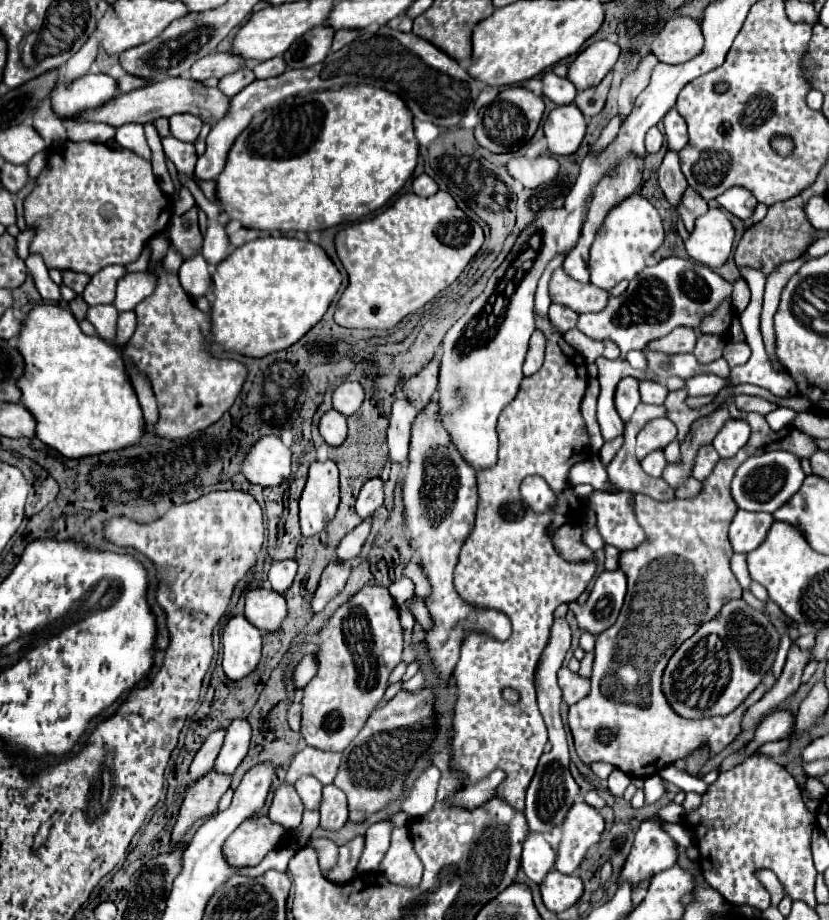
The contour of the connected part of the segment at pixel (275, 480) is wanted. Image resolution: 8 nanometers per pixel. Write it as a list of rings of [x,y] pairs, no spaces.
[[[275,435],[261,437],[243,461],[243,475],[261,487],[275,487],[291,475],[291,449]]]

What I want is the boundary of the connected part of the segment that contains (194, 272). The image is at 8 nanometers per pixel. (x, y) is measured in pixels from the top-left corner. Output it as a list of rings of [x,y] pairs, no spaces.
[[[201,253],[183,261],[179,269],[179,279],[185,293],[189,293],[189,297],[193,299],[203,297],[211,289],[211,271],[207,261],[201,257]]]

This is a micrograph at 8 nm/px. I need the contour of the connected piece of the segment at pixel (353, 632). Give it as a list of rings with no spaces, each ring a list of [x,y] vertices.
[[[363,587],[341,605],[319,633],[319,671],[303,695],[301,735],[321,751],[343,751],[363,729],[369,715],[381,705],[387,681],[403,653],[399,609],[385,587]]]

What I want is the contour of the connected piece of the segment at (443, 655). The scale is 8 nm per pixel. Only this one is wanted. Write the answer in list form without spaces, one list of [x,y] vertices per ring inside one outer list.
[[[429,405],[429,407],[425,407],[425,411],[419,413],[419,417],[415,419],[413,429],[411,429],[409,469],[407,469],[407,479],[403,485],[403,513],[407,517],[405,535],[411,541],[413,549],[421,555],[423,569],[431,581],[431,587],[433,587],[433,593],[427,599],[427,609],[435,619],[435,627],[433,627],[433,631],[427,633],[427,643],[431,647],[431,659],[433,659],[435,667],[439,669],[439,673],[443,675],[443,679],[447,679],[453,673],[457,659],[459,659],[461,643],[469,631],[482,631],[503,641],[507,640],[509,633],[511,633],[509,617],[505,617],[505,613],[499,613],[495,609],[489,609],[489,611],[477,609],[475,605],[461,599],[459,593],[455,593],[453,569],[459,559],[459,549],[475,525],[475,511],[477,511],[475,473],[473,473],[473,469],[469,469],[469,465],[465,465],[465,461],[461,461],[461,455],[457,453],[457,449],[453,449],[453,445],[449,445],[449,435],[445,433],[445,429],[441,429],[441,425],[437,425],[437,405]]]

